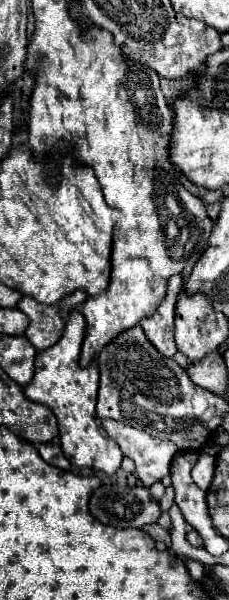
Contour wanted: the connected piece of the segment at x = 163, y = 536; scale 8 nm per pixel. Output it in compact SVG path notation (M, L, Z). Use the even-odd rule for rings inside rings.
M152 524L148 528L144 528L144 532L148 532L156 542L164 542L168 550L172 550L172 542L170 542L170 534L168 530L164 530L160 524Z

